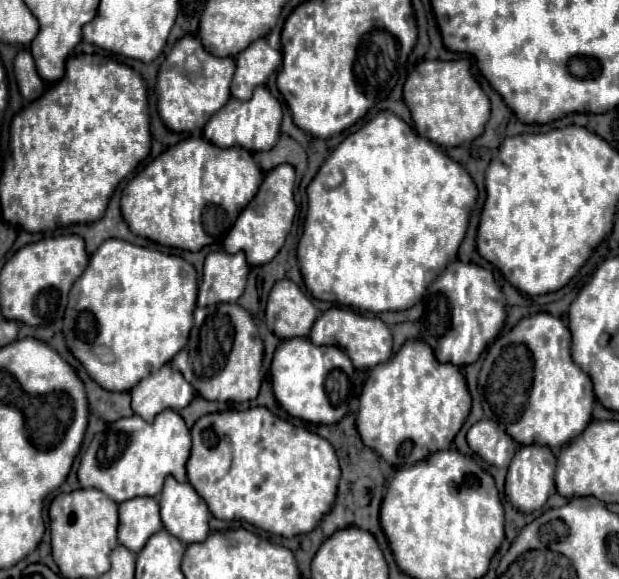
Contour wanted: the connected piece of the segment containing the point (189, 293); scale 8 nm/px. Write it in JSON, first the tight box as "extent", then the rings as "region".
{"extent":[64,238,198,392],"region":[[[112,238],[112,240],[106,240],[104,244],[100,244],[100,248],[90,256],[90,262],[84,270],[84,274],[74,282],[72,286],[72,292],[70,292],[70,302],[68,302],[68,308],[66,308],[66,314],[64,314],[64,338],[66,338],[66,346],[70,348],[70,352],[74,354],[74,358],[78,358],[82,362],[82,366],[86,368],[86,372],[90,374],[90,378],[100,384],[104,390],[110,390],[110,392],[128,392],[132,390],[140,380],[144,380],[152,370],[158,370],[160,366],[168,364],[188,342],[188,336],[190,336],[190,328],[192,328],[192,312],[196,308],[196,290],[198,290],[198,284],[196,284],[196,270],[192,264],[188,264],[184,258],[180,256],[172,256],[172,254],[162,254],[158,250],[150,250],[150,248],[142,248],[142,246],[134,246],[126,240],[118,240],[118,238]]]}

